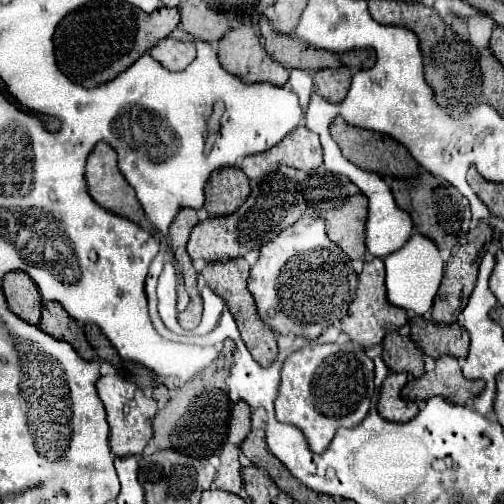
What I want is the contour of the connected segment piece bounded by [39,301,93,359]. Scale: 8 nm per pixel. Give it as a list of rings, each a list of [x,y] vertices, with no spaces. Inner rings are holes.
[[[47,301],[43,305],[43,311],[41,311],[41,323],[39,327],[53,335],[55,339],[61,339],[61,341],[67,341],[75,347],[75,351],[83,357],[83,359],[93,359],[93,349],[91,345],[87,343],[85,339],[85,333],[83,329],[77,325],[75,319],[71,319],[67,315],[67,311],[61,307],[61,303],[57,301]]]

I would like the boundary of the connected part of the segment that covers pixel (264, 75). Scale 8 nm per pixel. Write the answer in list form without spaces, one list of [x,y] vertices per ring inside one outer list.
[[[251,27],[231,29],[219,41],[219,61],[245,83],[267,81],[281,87],[289,79],[289,71],[267,55],[267,49]]]

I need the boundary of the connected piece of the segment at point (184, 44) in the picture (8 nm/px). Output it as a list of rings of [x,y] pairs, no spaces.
[[[167,37],[161,39],[149,53],[169,71],[181,71],[195,59],[195,45],[191,41],[179,41]]]

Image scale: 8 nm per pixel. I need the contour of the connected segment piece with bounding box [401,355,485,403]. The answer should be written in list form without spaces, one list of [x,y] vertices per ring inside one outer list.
[[[443,355],[435,361],[435,369],[423,373],[417,379],[411,379],[401,395],[405,401],[423,401],[433,395],[449,397],[457,403],[469,403],[475,399],[485,387],[485,381],[469,381],[463,377],[461,367],[455,357]]]

